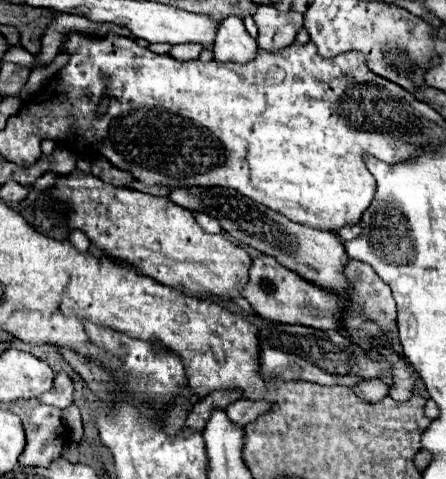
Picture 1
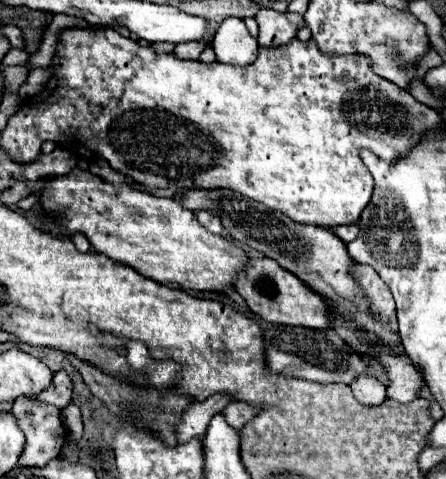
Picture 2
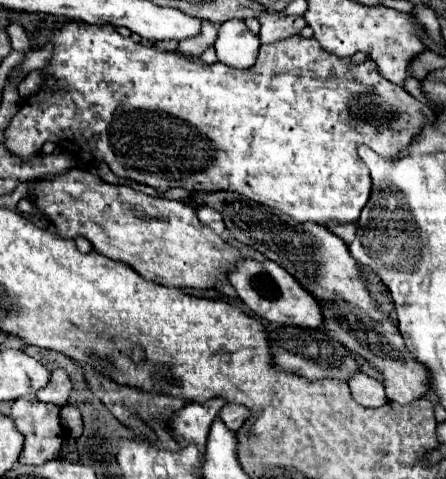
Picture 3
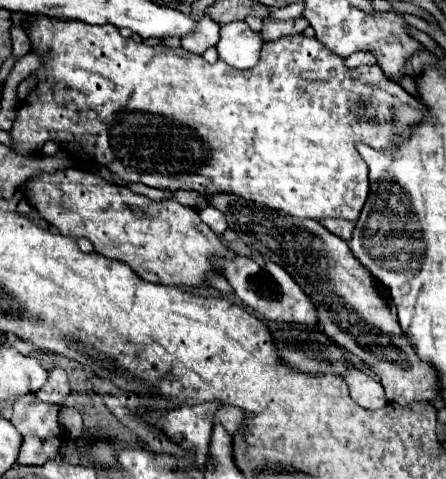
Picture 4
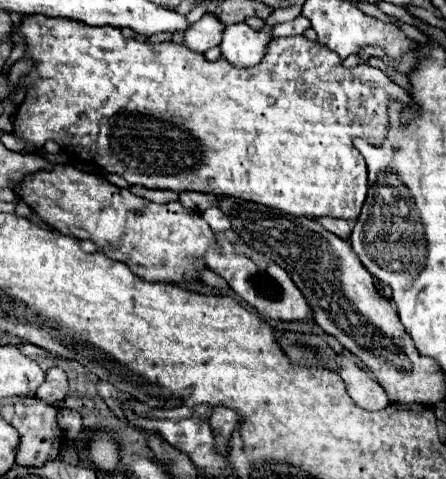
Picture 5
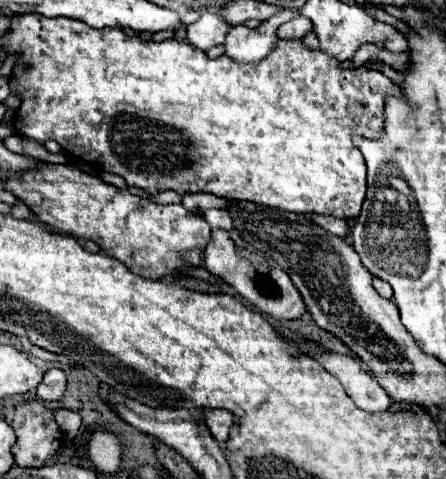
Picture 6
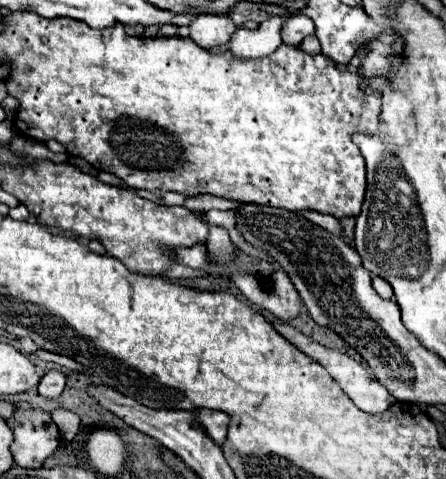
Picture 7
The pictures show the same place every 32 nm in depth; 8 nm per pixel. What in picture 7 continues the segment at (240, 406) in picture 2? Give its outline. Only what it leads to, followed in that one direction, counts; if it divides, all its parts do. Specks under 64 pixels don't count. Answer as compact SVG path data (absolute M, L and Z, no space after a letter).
M196 408L196 420L218 446L224 442L226 428L228 428L228 416L224 412L212 412L208 408Z

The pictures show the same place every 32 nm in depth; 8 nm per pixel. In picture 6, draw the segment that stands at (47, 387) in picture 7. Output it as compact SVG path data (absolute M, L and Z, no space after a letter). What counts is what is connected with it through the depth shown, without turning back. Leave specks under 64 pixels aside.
M52 368L44 374L38 386L38 396L44 400L60 400L64 390L66 390L66 374L58 368Z

